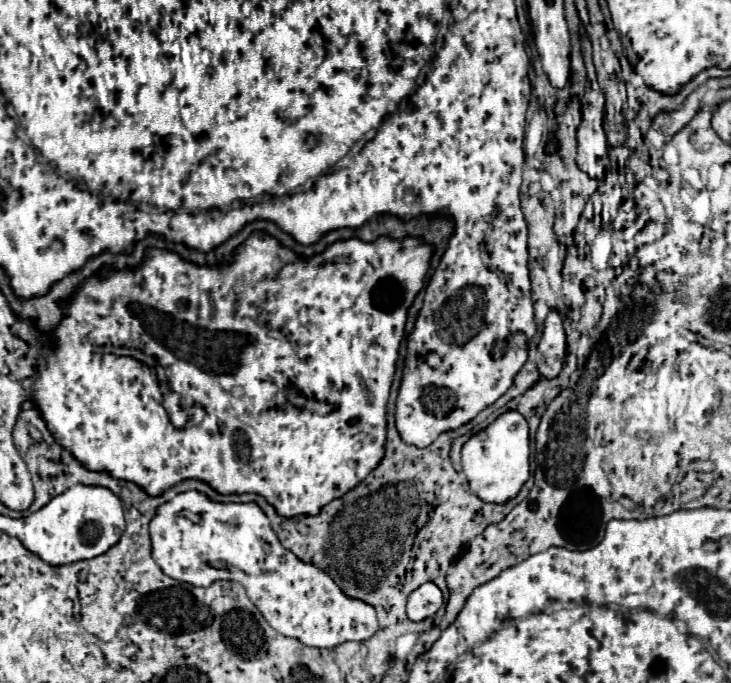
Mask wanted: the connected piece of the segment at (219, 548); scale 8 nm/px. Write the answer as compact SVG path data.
M198 490L180 492L170 502L160 504L156 510L154 518L150 520L150 538L152 558L166 576L188 582L192 586L210 586L216 580L236 580L246 588L252 604L262 612L262 616L276 632L282 636L298 638L306 646L334 648L344 642L360 642L370 638L378 628L376 610L372 604L364 604L364 600L352 600L324 570L302 562L290 550L286 550L256 502L222 504L210 500Z

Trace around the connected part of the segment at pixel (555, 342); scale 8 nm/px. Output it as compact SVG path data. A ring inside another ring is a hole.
M550 310L544 322L544 332L538 344L538 370L544 378L556 378L566 356L566 334L562 328L562 318L556 310Z

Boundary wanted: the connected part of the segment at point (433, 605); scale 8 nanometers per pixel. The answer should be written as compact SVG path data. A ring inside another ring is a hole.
M426 582L408 596L406 604L407 617L411 621L418 622L421 621L421 609L422 620L424 620L428 616L434 616L434 612L440 606L442 606L442 592L438 590L436 584Z

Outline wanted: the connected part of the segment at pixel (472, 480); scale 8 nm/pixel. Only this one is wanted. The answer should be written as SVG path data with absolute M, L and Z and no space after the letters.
M508 410L500 414L488 428L470 436L470 440L462 446L462 472L466 474L472 492L480 500L502 504L514 498L522 484L529 479L529 456L528 424L522 414Z

